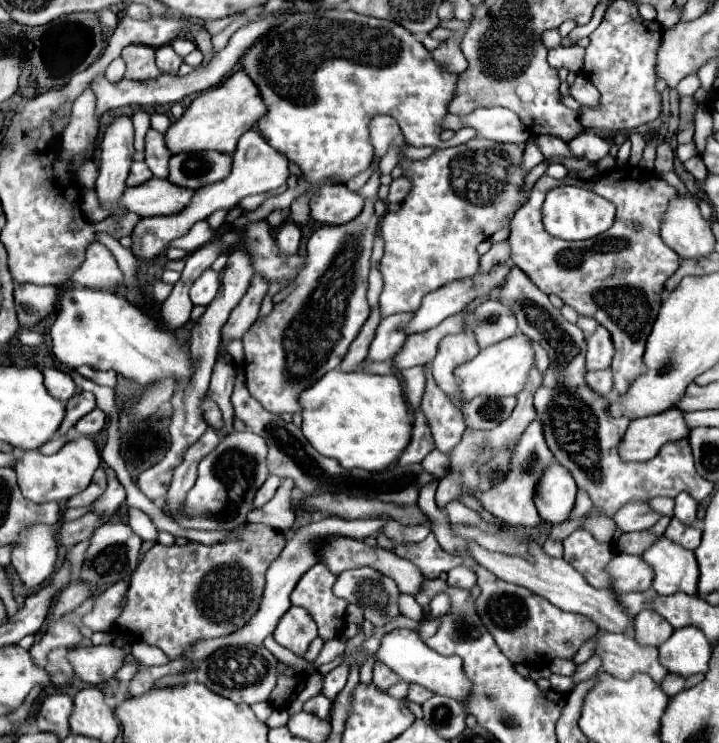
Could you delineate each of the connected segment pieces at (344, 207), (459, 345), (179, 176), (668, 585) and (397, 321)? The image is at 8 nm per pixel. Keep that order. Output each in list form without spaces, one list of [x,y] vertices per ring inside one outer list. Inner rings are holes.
[[[344,184],[324,186],[310,198],[312,218],[324,224],[346,224],[364,208],[364,198],[348,190]]]
[[[468,314],[466,316],[468,332],[456,334],[456,336],[446,336],[440,342],[438,354],[432,362],[434,380],[438,382],[438,388],[450,398],[450,402],[454,402],[454,390],[458,390],[458,378],[454,378],[454,370],[462,362],[468,362],[470,358],[474,358],[480,352],[476,346],[474,334],[472,334],[472,322],[474,322],[474,316]]]
[[[218,150],[180,152],[170,158],[170,180],[184,188],[202,188],[230,174],[232,158]]]
[[[662,536],[654,546],[642,554],[642,558],[654,570],[654,590],[662,596],[670,596],[674,592],[698,594],[698,562],[694,552],[676,546],[674,542],[666,542]]]
[[[406,312],[406,314],[394,314],[394,316],[388,316],[384,318],[378,328],[376,328],[376,336],[370,344],[370,350],[366,354],[366,364],[372,364],[372,362],[386,362],[386,360],[392,360],[398,350],[402,348],[404,340],[406,340],[406,334],[400,330],[408,320],[410,320],[412,312]]]

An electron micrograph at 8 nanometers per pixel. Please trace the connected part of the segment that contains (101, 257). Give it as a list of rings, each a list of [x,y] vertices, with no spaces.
[[[92,242],[82,266],[70,274],[70,282],[86,288],[118,288],[122,284],[122,272],[110,250],[100,242]]]

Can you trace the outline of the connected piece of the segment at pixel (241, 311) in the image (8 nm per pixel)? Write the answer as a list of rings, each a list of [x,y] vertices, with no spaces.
[[[258,274],[254,276],[254,282],[250,284],[248,292],[242,296],[242,300],[238,302],[238,306],[232,310],[228,322],[222,326],[222,344],[220,344],[220,354],[222,358],[226,358],[226,362],[234,362],[230,358],[230,354],[226,352],[224,344],[238,340],[244,336],[244,332],[256,322],[258,318],[258,310],[260,310],[260,302],[268,292],[268,282],[264,278],[260,278]]]

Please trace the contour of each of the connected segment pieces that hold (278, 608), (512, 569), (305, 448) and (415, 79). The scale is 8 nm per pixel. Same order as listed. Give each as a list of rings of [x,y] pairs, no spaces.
[[[326,516],[326,518],[318,520],[318,522],[312,522],[308,526],[298,528],[296,534],[294,534],[294,538],[288,540],[288,544],[282,550],[282,554],[272,562],[272,566],[266,572],[266,590],[264,590],[260,608],[254,614],[254,618],[250,618],[250,622],[242,630],[238,630],[238,632],[234,632],[230,636],[216,638],[216,640],[200,640],[200,642],[196,642],[194,644],[194,650],[192,652],[186,652],[186,656],[190,660],[198,662],[200,658],[206,658],[212,650],[216,650],[216,648],[220,648],[224,644],[244,644],[244,642],[262,644],[262,640],[274,632],[274,628],[276,628],[278,620],[282,618],[282,614],[286,614],[286,610],[290,608],[290,598],[288,596],[294,590],[294,586],[300,580],[300,576],[318,562],[318,554],[314,554],[314,546],[318,546],[318,538],[326,538],[326,534],[344,534],[344,538],[362,540],[362,538],[372,536],[378,530],[382,530],[384,522],[388,522],[386,516],[370,516],[370,518],[360,518],[360,520],[344,520],[344,518],[338,518],[338,516]]]
[[[466,540],[466,554],[472,556],[480,566],[490,570],[496,578],[524,586],[524,588],[532,590],[534,594],[550,600],[554,606],[558,606],[562,610],[584,614],[590,620],[594,620],[598,624],[598,628],[602,628],[606,632],[626,632],[628,628],[632,628],[632,618],[626,612],[622,612],[622,608],[616,604],[616,596],[610,590],[592,588],[584,580],[584,576],[578,574],[566,560],[558,560],[558,558],[548,556],[540,544],[534,544],[534,542],[528,544],[528,556],[534,560],[514,556],[514,554],[490,552],[490,550],[486,550],[470,540]]]
[[[240,368],[240,374],[234,384],[234,394],[232,394],[232,406],[236,416],[258,436],[262,436],[270,448],[268,452],[268,468],[270,474],[276,474],[280,478],[290,476],[296,486],[304,494],[324,494],[324,492],[344,492],[352,496],[366,496],[366,498],[378,498],[384,502],[392,502],[396,506],[414,506],[418,498],[418,490],[424,482],[434,480],[432,474],[424,472],[420,464],[412,464],[406,468],[388,468],[384,472],[368,472],[368,470],[346,470],[340,466],[338,460],[326,458],[318,454],[310,442],[304,438],[302,430],[296,428],[294,424],[286,424],[280,420],[280,416],[274,416],[266,412],[246,390],[244,384],[244,370]]]
[[[340,8],[318,10],[312,14],[298,12],[288,16],[280,26],[272,28],[266,38],[260,38],[242,58],[242,68],[256,82],[268,106],[268,114],[258,120],[260,134],[270,142],[270,146],[282,150],[288,160],[296,162],[306,180],[300,180],[298,188],[270,196],[260,208],[242,214],[230,225],[233,229],[245,228],[252,220],[266,220],[272,210],[290,208],[292,200],[308,190],[308,182],[322,182],[326,178],[346,182],[358,172],[366,170],[368,164],[372,164],[374,152],[370,146],[368,128],[374,114],[390,114],[402,126],[402,134],[410,146],[454,147],[477,136],[473,128],[464,128],[465,131],[457,132],[449,141],[440,140],[440,124],[448,116],[448,102],[454,98],[458,74],[450,74],[450,70],[434,62],[432,54],[414,34],[388,20],[378,20]]]

